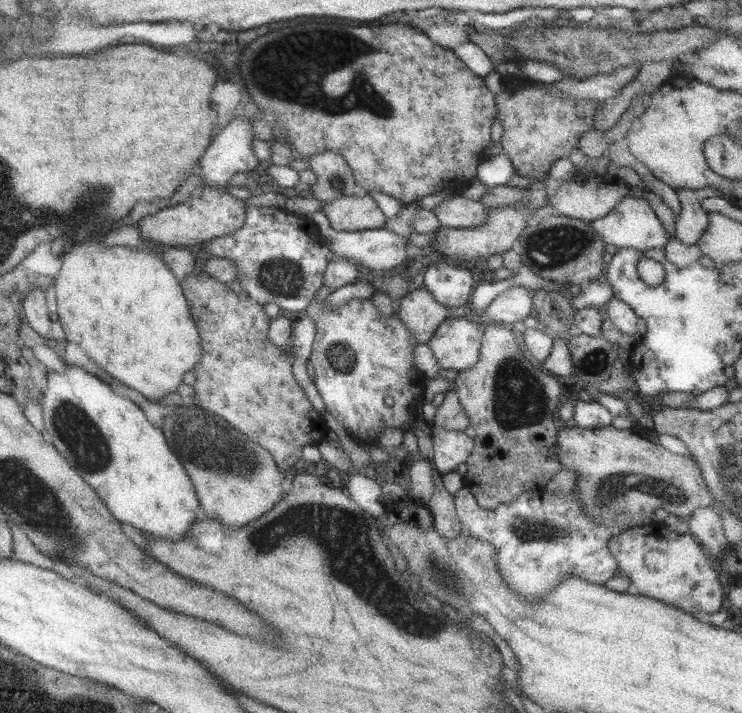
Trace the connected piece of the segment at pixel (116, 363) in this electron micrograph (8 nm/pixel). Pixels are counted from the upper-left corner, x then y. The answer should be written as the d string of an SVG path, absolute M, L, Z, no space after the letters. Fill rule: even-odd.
M98 241L77 242L71 249L65 253L59 253L60 268L56 278L53 279L52 287L55 289L56 313L58 314L58 321L65 333L66 342L76 344L87 356L93 358L95 364L101 366L109 376L113 376L115 380L119 380L121 384L137 390L141 396L149 401L157 401L163 398L165 394L175 392L175 388L182 382L181 376L188 370L193 368L193 364L199 360L201 356L201 340L198 334L195 322L187 299L182 294L180 284L175 279L175 276L167 269L161 260L160 252L156 247L140 246L127 247L123 245L104 246Z

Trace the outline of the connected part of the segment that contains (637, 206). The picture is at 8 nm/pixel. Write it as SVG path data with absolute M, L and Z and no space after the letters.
M627 195L619 199L617 206L613 207L609 213L601 218L590 221L589 225L591 225L591 229L595 229L597 236L601 237L603 243L612 244L617 249L663 249L666 242L671 239L667 237L663 225L661 225L661 222L655 216L653 209L649 207L649 203L643 201L641 197L633 197L633 195Z

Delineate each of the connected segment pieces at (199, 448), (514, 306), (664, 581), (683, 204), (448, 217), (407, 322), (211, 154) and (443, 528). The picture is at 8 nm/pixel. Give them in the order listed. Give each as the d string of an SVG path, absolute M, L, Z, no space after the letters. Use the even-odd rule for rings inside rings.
M177 406L167 418L163 417L163 434L167 440L167 446L181 461L195 489L197 502L196 520L219 520L225 526L243 526L255 518L271 510L273 505L285 495L281 488L283 472L275 466L275 462L267 450L261 448L256 442L247 440L243 434L233 430L225 420L217 418L215 414L207 414L205 410L197 406Z
M513 286L495 299L477 316L481 322L510 326L523 321L532 305L532 294L521 286Z
M653 520L653 524L647 523L647 526L629 526L625 530L615 533L609 539L607 547L617 561L618 574L628 578L631 591L634 591L635 594L663 601L665 604L677 607L685 612L689 612L689 614L697 611L713 613L721 608L721 602L724 599L722 573L710 564L705 550L689 533L677 534L670 531L663 523L657 524L657 521ZM655 550L663 554L665 566L657 568L657 570L651 570L651 568L647 568L645 565L645 554L647 552L655 552Z
M677 187L672 198L679 202L673 238L686 246L696 245L708 224L707 212L699 204L703 199L701 189Z
M460 192L443 199L433 209L433 213L442 226L459 229L483 224L488 209L481 201L467 199Z
M423 289L413 290L395 303L394 316L408 328L416 343L426 344L437 326L449 316L449 307L442 306Z
M248 114L242 117L233 117L225 127L219 130L217 136L213 138L208 144L208 148L203 150L203 156L199 158L199 176L201 177L201 184L197 191L203 187L219 187L219 190L227 187L227 180L235 174L235 172L253 171L257 168L257 160L253 149L251 149L251 142L253 142L253 129L251 129L251 121L254 121Z
M431 464L432 491L429 502L425 505L429 510L431 524L443 537L455 537L460 534L460 522L454 506L454 496L445 491L441 483L441 474Z

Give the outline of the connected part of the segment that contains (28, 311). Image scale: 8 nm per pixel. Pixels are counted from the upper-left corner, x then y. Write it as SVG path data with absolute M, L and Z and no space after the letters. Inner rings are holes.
M30 290L21 301L23 316L26 323L37 333L37 335L52 343L51 321L47 316L47 307L45 307L45 292L43 290Z

